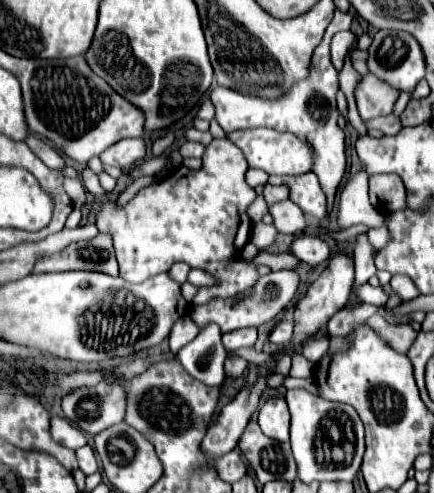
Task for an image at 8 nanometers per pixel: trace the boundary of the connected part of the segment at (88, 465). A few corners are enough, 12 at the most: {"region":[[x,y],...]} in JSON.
{"region":[[91,446],[77,452],[79,468],[85,474],[97,472],[97,460]]}

